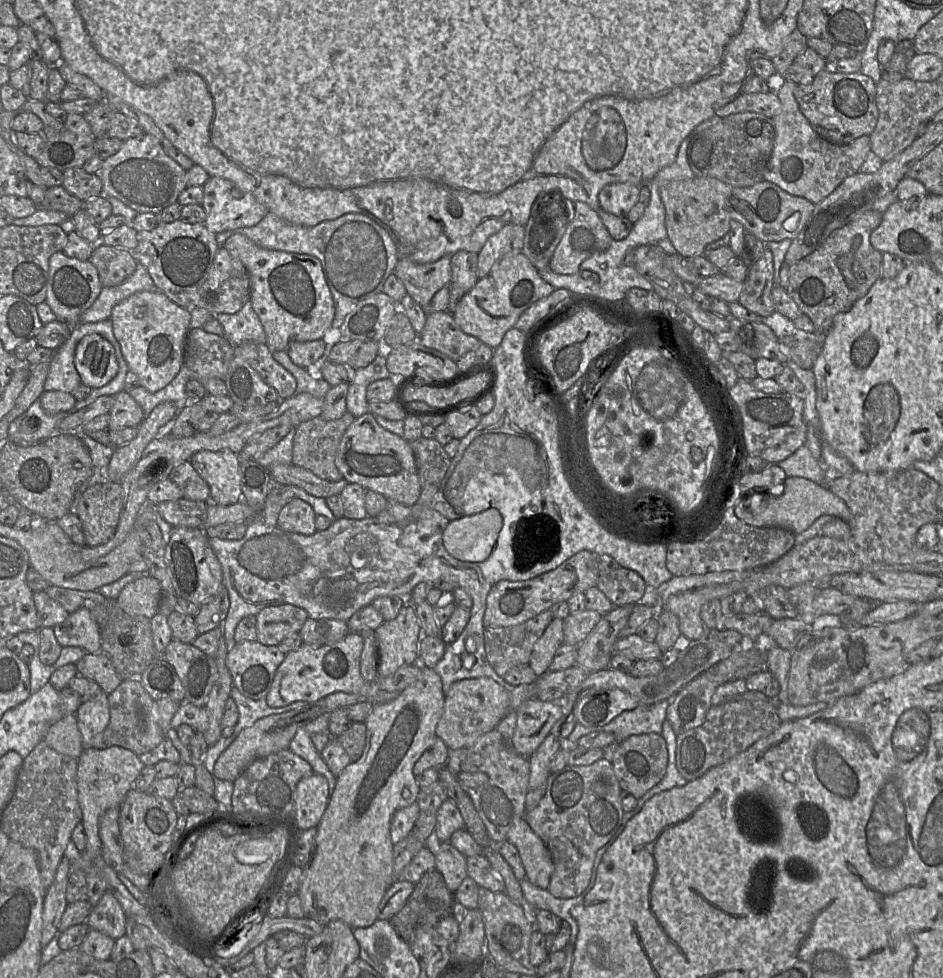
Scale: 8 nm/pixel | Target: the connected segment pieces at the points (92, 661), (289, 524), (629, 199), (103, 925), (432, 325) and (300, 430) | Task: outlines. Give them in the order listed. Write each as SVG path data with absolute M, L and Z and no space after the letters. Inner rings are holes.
M102 652L86 653L76 663L76 669L81 676L95 681L106 694L113 692L123 681L110 659Z
M295 497L281 508L277 526L289 532L312 535L317 531L315 517L311 505Z
M611 183L598 195L600 208L617 215L626 216L639 199L640 186L631 183Z
M107 890L92 908L87 924L114 940L126 935L126 914L111 891Z
M448 311L427 314L418 340L424 346L445 354L455 362L482 344L476 337L464 333Z
M346 411L342 417L336 420L324 420L318 416L299 424L295 427L292 464L307 469L330 482L342 480L343 475L335 464L335 457L340 440L354 419L355 417Z

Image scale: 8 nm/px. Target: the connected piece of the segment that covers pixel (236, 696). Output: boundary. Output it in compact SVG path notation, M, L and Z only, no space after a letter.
M233 684L230 692L239 710L239 719L234 726L233 732L241 732L244 728L252 726L257 720L274 714L280 714L293 709L304 707L306 701L296 701L283 707L270 707L266 701L266 698L260 700L253 700L243 695Z

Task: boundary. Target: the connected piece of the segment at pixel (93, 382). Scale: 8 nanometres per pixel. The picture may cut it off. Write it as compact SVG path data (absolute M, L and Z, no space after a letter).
M98 334L84 336L76 346L74 365L81 383L91 389L108 384L117 374L113 346Z

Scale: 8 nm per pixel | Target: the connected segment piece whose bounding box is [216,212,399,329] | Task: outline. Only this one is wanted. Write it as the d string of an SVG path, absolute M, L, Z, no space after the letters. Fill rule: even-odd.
M268 212L261 222L253 227L225 231L216 235L217 243L224 247L225 242L234 233L247 236L256 245L267 250L276 250L294 254L307 254L318 258L321 262L323 273L333 297L335 315L332 327L340 329L345 317L362 300L383 292L386 279L394 273L398 262L396 244L390 234L383 227L369 217L359 213L347 213L334 220L324 221L313 227L293 225L281 219L274 213Z

